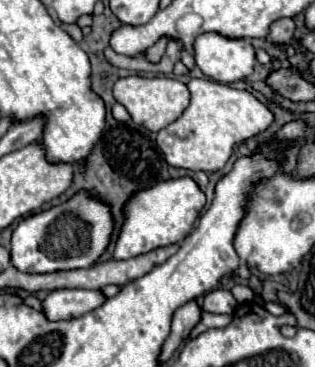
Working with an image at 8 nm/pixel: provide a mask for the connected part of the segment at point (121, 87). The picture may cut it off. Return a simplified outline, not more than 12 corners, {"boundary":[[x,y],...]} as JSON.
{"boundary":[[118,79],[134,123],[160,131],[190,105],[178,79]]}

